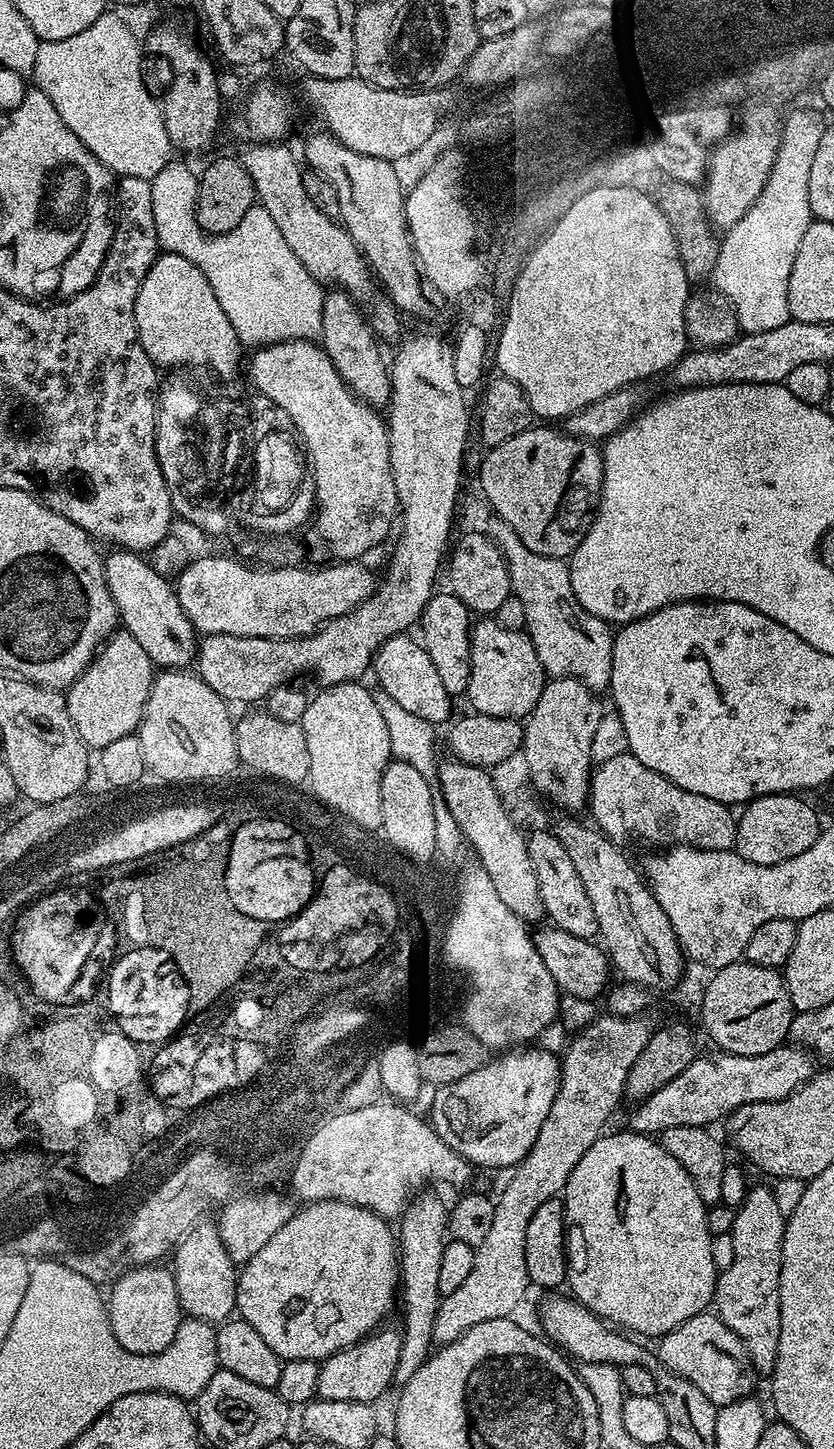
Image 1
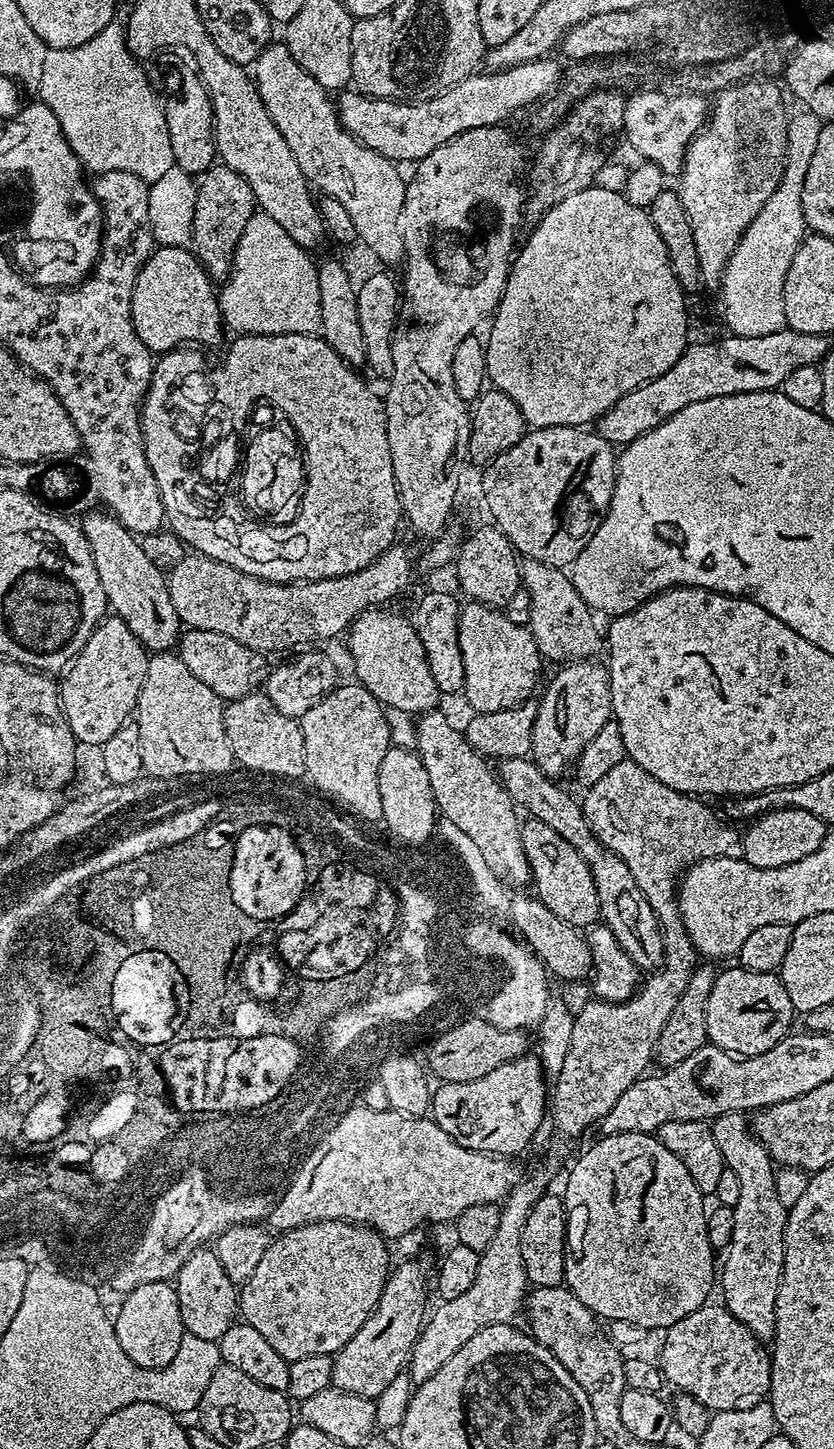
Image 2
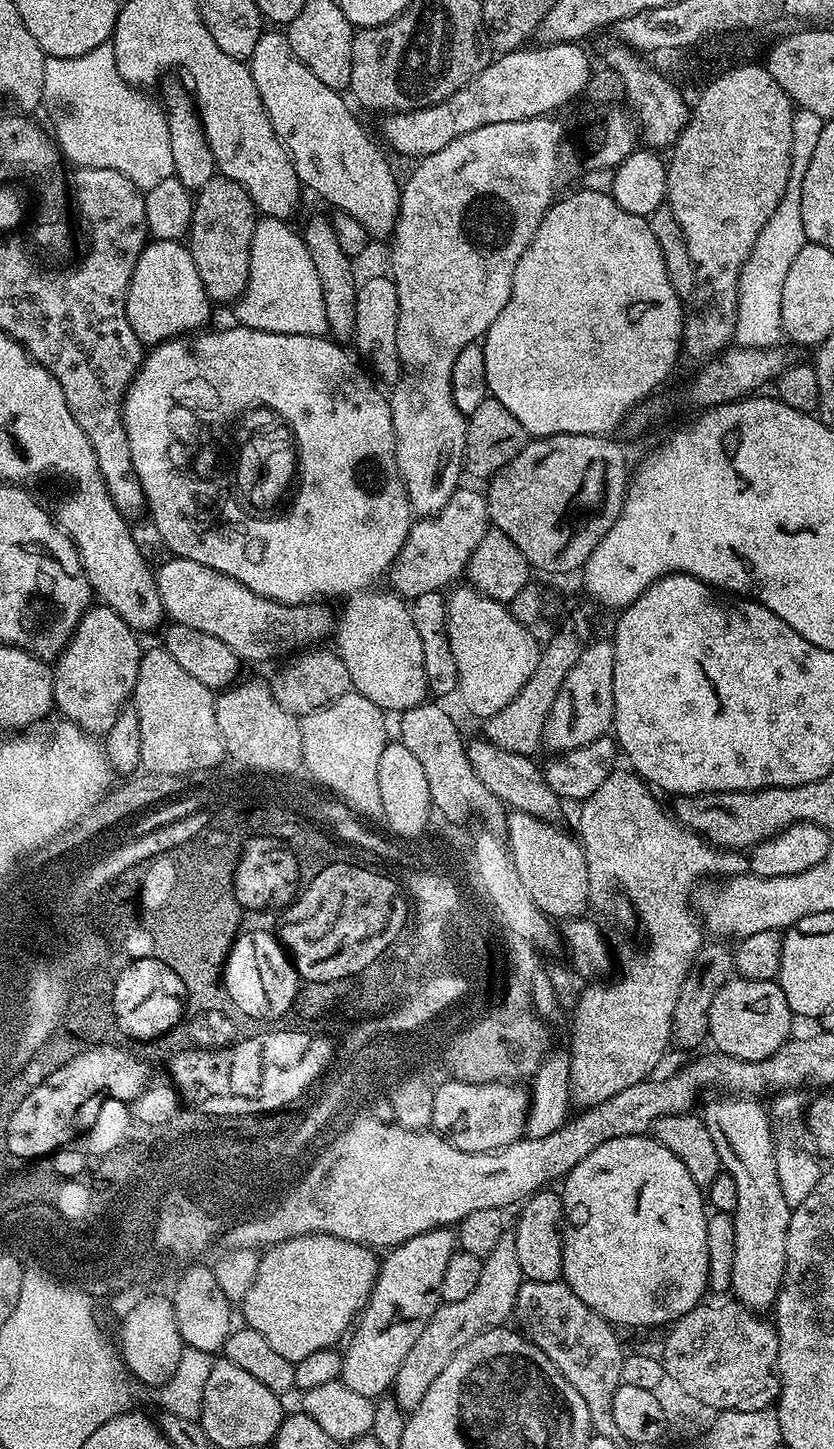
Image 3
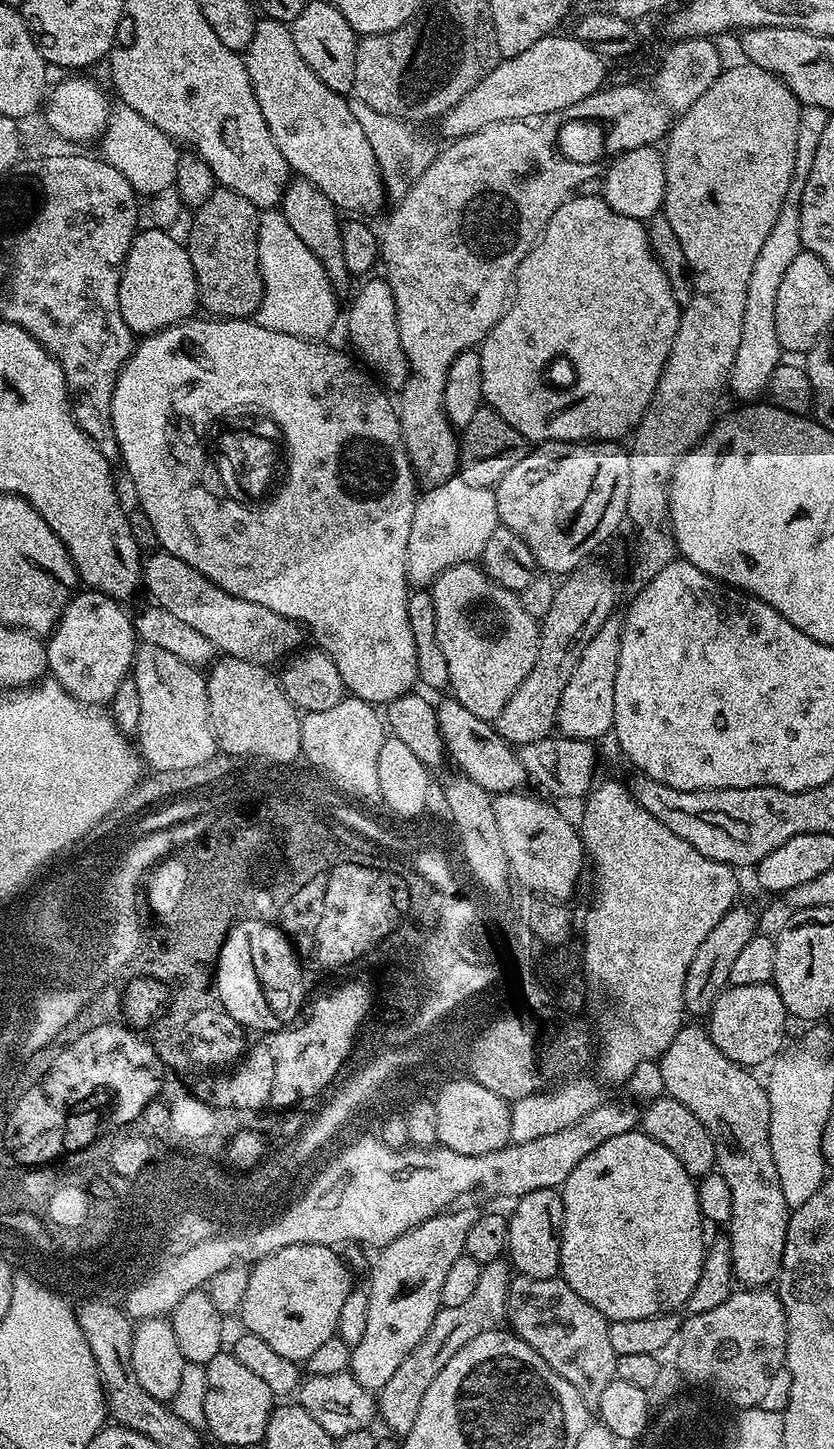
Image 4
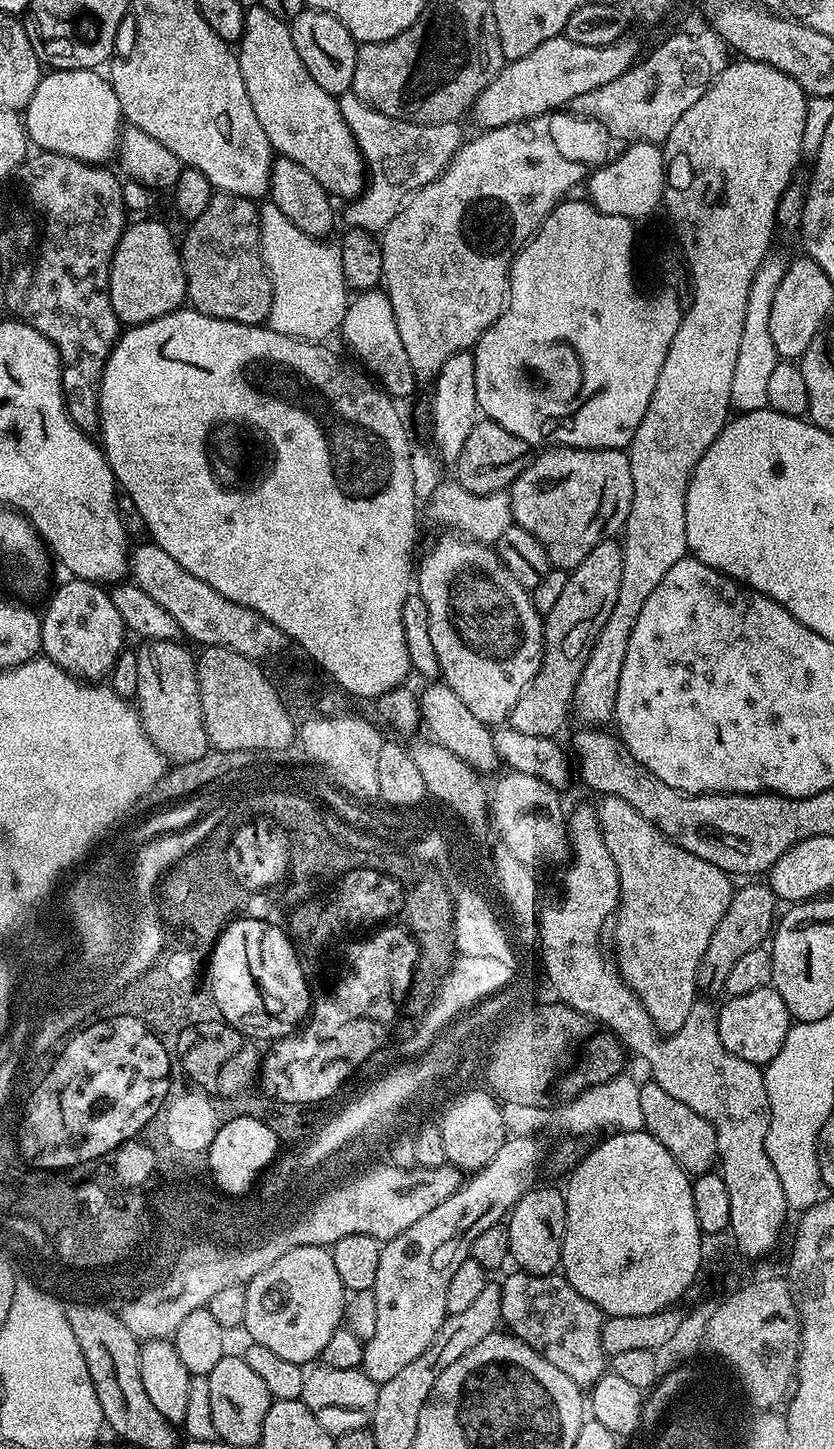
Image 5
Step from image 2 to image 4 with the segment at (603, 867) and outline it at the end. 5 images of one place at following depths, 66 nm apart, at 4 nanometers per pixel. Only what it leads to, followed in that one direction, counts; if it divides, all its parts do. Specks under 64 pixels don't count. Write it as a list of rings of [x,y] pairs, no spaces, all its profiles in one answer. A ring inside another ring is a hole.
[[[455,698],[447,699],[436,704],[436,717],[447,755],[460,767],[457,769],[468,779],[478,782],[478,786],[487,792],[499,794],[521,791],[529,779],[519,755],[496,733],[489,721],[470,714],[470,710],[466,710],[466,706],[462,706]]]

